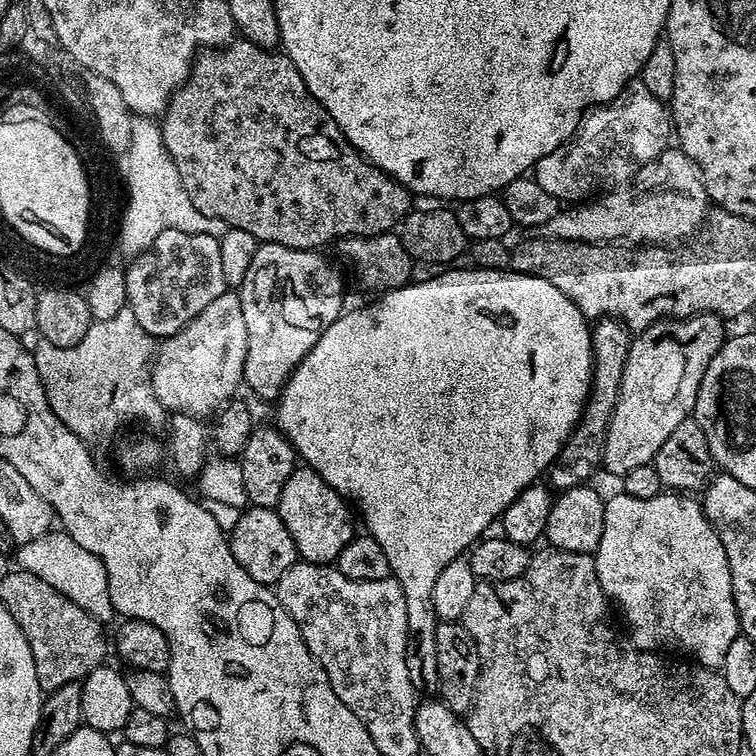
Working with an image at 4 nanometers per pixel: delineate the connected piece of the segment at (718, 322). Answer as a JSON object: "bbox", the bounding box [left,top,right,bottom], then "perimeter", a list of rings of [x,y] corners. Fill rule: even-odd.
{"bbox":[602,312,726,476],"perimeter":[[[697,312],[694,316],[655,320],[649,328],[631,341],[621,372],[620,389],[616,408],[609,418],[604,438],[602,468],[616,476],[636,472],[643,464],[651,465],[658,454],[658,446],[678,430],[682,421],[692,416],[692,407],[698,398],[698,386],[702,386],[702,374],[706,366],[718,354],[726,339],[725,321],[711,312]]]}

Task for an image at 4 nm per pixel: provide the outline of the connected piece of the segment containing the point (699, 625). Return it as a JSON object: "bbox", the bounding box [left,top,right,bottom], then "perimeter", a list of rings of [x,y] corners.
{"bbox":[594,494,741,670],"perimeter":[[[684,494],[664,495],[668,496],[652,496],[649,500],[644,496],[607,497],[601,542],[594,553],[598,582],[609,601],[620,607],[628,623],[627,635],[633,648],[654,653],[664,650],[660,648],[681,648],[703,668],[720,670],[724,667],[730,642],[741,635],[726,550],[697,501],[695,504]]]}

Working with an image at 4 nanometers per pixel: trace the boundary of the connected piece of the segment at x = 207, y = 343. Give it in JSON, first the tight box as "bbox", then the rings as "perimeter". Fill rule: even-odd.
{"bbox":[150,290,247,418],"perimeter":[[[226,290],[181,332],[167,337],[159,345],[150,369],[156,401],[172,414],[205,418],[211,412],[219,413],[231,401],[228,399],[242,388],[247,349],[242,302],[235,291]]]}

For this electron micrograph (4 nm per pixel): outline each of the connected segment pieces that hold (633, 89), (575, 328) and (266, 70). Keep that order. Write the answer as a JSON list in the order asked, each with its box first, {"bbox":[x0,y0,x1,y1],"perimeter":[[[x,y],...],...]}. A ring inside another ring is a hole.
[{"bbox":[534,78,674,202],"perimeter":[[[639,78],[629,80],[620,94],[609,104],[603,105],[599,112],[600,116],[585,115],[581,119],[580,127],[564,147],[546,154],[546,158],[536,163],[534,179],[538,182],[538,186],[542,186],[542,190],[546,190],[546,194],[554,194],[556,200],[584,202],[589,198],[611,192],[620,184],[627,184],[642,165],[658,158],[658,154],[662,154],[673,139],[674,129],[665,101],[654,98],[654,94],[646,90],[646,86]]]},{"bbox":[274,266,592,694],"perimeter":[[[475,266],[467,267],[441,271],[444,272],[441,276],[432,276],[429,280],[417,279],[401,288],[377,295],[365,308],[345,311],[324,331],[322,338],[318,338],[306,358],[298,362],[274,404],[275,427],[294,446],[297,457],[307,467],[313,468],[339,496],[355,505],[358,512],[360,507],[368,523],[367,535],[373,536],[386,553],[392,576],[402,586],[402,594],[406,594],[406,674],[410,674],[410,682],[420,694],[435,693],[440,686],[436,637],[438,621],[432,609],[434,581],[438,579],[438,574],[442,574],[442,569],[450,566],[450,562],[461,559],[489,531],[487,528],[503,517],[510,502],[514,502],[522,490],[537,483],[540,475],[543,477],[557,463],[560,448],[580,418],[592,383],[592,329],[578,306],[574,306],[574,302],[570,302],[570,298],[566,298],[558,286],[550,286],[546,278],[528,276],[525,272],[495,272]]]},{"bbox":[159,38,414,250],"perimeter":[[[243,38],[233,39],[231,42],[218,47],[218,48],[205,48],[197,55],[196,59],[192,61],[192,70],[188,73],[188,79],[180,85],[179,88],[173,92],[172,96],[168,99],[168,105],[163,110],[162,119],[159,121],[160,134],[162,136],[162,142],[164,143],[164,151],[170,154],[170,158],[174,162],[174,166],[178,166],[178,174],[182,178],[184,183],[184,189],[186,194],[190,198],[190,202],[194,202],[194,206],[202,214],[206,214],[210,218],[218,218],[221,225],[227,226],[228,224],[232,228],[237,228],[240,232],[245,232],[248,236],[253,236],[254,239],[260,240],[256,242],[263,242],[264,244],[281,244],[287,248],[306,248],[309,250],[323,249],[323,244],[328,244],[333,241],[339,242],[346,236],[377,236],[383,232],[393,231],[399,225],[400,221],[413,211],[414,201],[413,193],[409,192],[406,186],[399,184],[396,179],[390,174],[386,174],[378,166],[374,166],[369,160],[364,157],[354,145],[348,141],[346,134],[342,134],[342,130],[338,130],[338,122],[334,122],[334,118],[330,118],[330,114],[326,114],[324,107],[318,102],[318,98],[314,98],[314,94],[310,94],[310,90],[306,90],[306,82],[302,82],[302,74],[298,74],[298,70],[294,66],[294,62],[289,56],[285,56],[283,51],[269,50],[266,48],[260,48],[254,42],[245,40]]]}]

